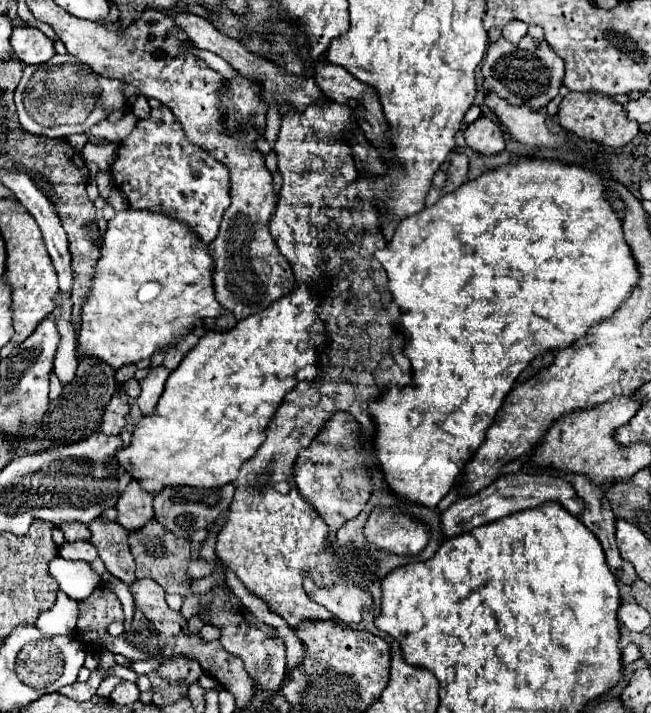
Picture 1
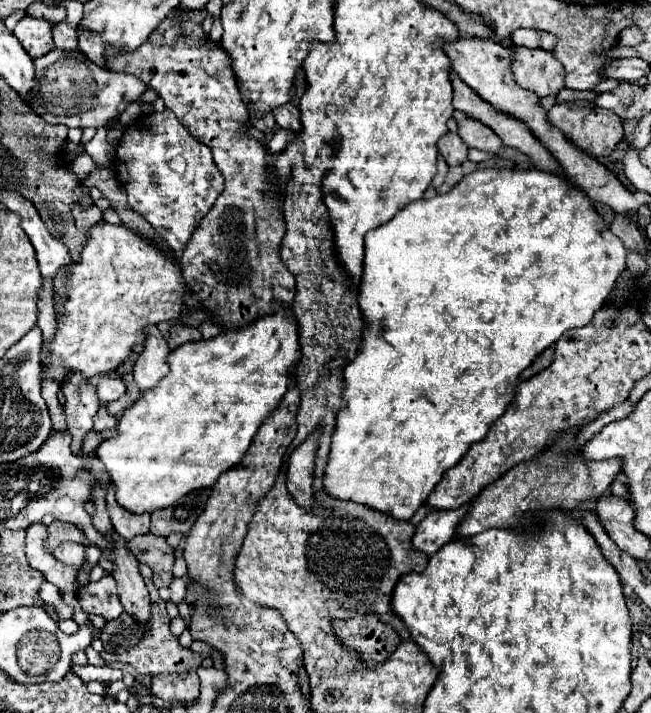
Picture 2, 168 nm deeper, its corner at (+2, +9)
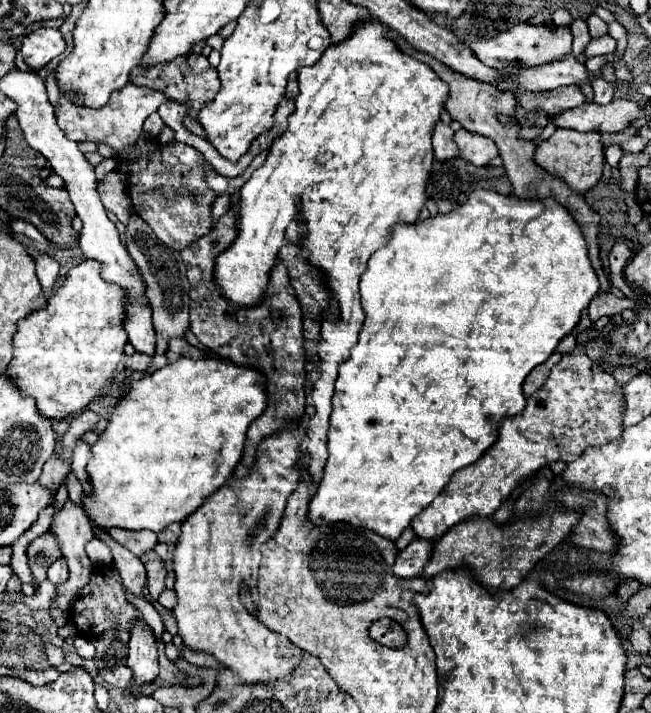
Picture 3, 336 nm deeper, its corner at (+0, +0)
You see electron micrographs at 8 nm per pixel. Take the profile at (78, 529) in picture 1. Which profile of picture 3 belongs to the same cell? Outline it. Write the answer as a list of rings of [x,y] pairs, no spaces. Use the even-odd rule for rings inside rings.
[[[45,532],[37,540],[33,540],[27,548],[27,556],[29,556],[29,566],[37,584],[43,582],[47,574],[47,566],[53,564],[57,558],[61,558],[59,542],[55,542],[55,534]]]

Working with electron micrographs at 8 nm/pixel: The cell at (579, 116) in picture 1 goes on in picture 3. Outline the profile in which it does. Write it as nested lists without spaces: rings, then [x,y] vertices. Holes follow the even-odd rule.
[[[557,128],[551,138],[537,144],[535,162],[547,172],[563,178],[571,190],[587,192],[599,182],[603,174],[603,166],[605,166],[605,144],[601,142],[601,132],[583,134],[583,132],[575,132],[567,128]]]

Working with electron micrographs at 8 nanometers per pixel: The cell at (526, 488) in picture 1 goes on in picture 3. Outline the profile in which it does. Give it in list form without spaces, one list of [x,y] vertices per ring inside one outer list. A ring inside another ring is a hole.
[[[415,538],[405,550],[397,554],[393,574],[399,578],[413,578],[423,574],[423,566],[427,566],[427,558],[431,558],[431,546],[433,540]]]

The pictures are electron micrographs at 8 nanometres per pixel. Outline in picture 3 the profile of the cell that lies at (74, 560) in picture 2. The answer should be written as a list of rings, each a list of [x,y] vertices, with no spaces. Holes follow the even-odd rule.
[[[59,558],[55,564],[49,566],[47,578],[49,578],[53,584],[61,584],[61,582],[65,582],[67,576],[69,576],[69,570],[67,570],[67,564],[63,562],[63,558]]]

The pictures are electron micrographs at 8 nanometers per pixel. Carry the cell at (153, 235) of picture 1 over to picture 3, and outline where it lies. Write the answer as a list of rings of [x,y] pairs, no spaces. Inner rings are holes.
[[[97,260],[73,266],[61,288],[47,298],[47,306],[19,320],[15,356],[7,366],[25,396],[37,400],[45,418],[67,418],[87,408],[109,386],[127,344],[123,318],[127,316],[127,290],[103,282]]]

